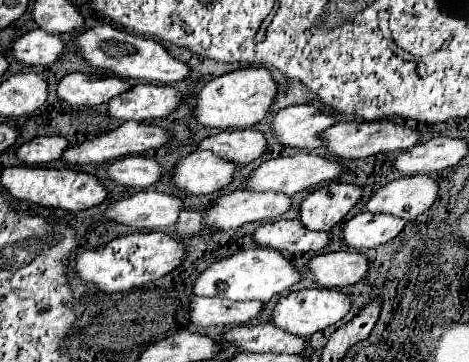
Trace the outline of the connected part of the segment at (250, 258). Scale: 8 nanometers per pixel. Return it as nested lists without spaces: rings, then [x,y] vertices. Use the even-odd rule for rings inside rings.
[[[253,248],[241,250],[233,256],[211,264],[195,282],[193,292],[197,296],[219,296],[229,300],[263,300],[269,302],[273,296],[289,290],[293,284],[301,280],[301,272],[295,264],[277,250],[271,248]],[[231,294],[231,296],[227,296]]]

